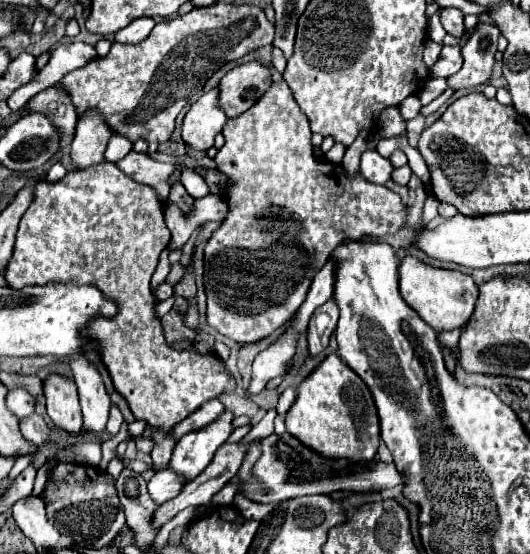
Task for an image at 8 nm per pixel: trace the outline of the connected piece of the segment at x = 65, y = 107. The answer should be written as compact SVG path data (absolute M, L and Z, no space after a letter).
M44 90L28 100L26 114L44 114L60 136L60 148L64 150L70 146L76 132L78 114L68 98L56 94L56 90Z

